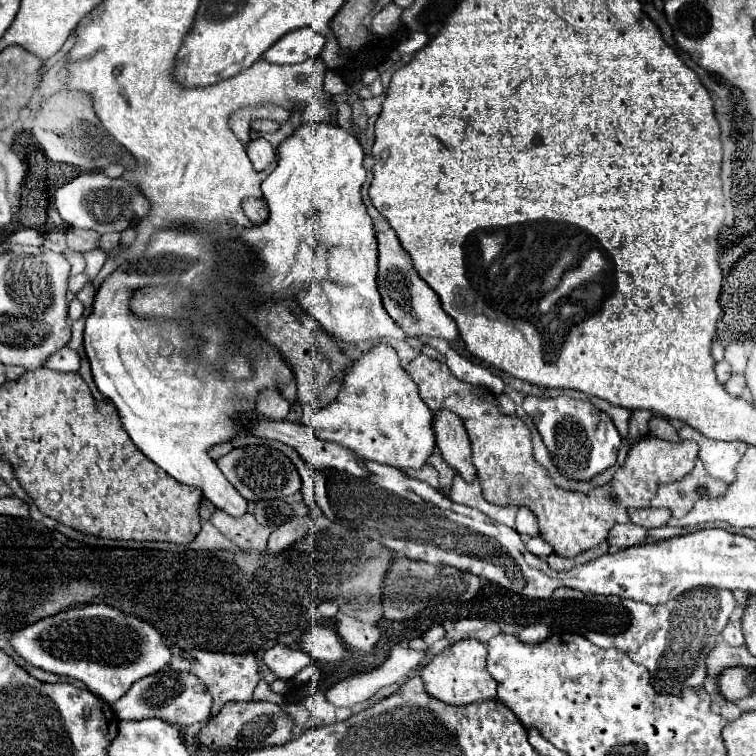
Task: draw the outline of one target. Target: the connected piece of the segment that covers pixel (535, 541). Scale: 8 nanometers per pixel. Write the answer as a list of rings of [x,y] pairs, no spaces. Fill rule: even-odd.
[[[531,537],[529,541],[527,541],[527,549],[533,553],[533,555],[537,555],[537,557],[547,557],[553,549],[551,549],[551,545],[547,543],[547,541],[543,541],[541,537]]]

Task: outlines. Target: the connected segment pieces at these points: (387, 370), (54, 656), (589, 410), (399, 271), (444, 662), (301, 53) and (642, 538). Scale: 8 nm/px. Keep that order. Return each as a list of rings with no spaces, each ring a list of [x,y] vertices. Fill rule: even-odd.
[[[383,343],[353,363],[353,367],[347,371],[345,385],[343,385],[341,393],[337,395],[337,399],[331,405],[327,405],[325,409],[315,411],[315,415],[311,419],[311,429],[323,441],[339,443],[339,445],[355,451],[359,457],[363,457],[367,461],[391,465],[401,471],[423,467],[435,449],[435,431],[433,431],[431,411],[419,397],[419,391],[417,391],[417,385],[413,383],[413,379],[401,367],[395,349],[389,345],[383,345]]]
[[[105,603],[71,607],[55,617],[27,625],[27,629],[11,637],[11,645],[27,663],[83,681],[93,695],[109,705],[119,701],[135,681],[159,673],[171,661],[171,647],[153,625]]]
[[[525,397],[523,409],[535,419],[535,427],[547,445],[553,463],[571,479],[591,479],[603,469],[615,465],[621,437],[607,413],[599,411],[589,401],[573,397]]]
[[[393,229],[377,231],[377,251],[379,251],[379,275],[377,275],[377,287],[383,299],[385,311],[393,317],[393,321],[407,333],[407,337],[439,337],[447,343],[453,343],[459,339],[459,331],[455,321],[443,311],[441,301],[433,289],[419,277],[419,273],[413,267],[413,261],[409,253],[403,251],[399,245]]]
[[[461,639],[449,645],[443,653],[435,655],[421,671],[421,679],[429,695],[449,705],[469,705],[495,697],[497,681],[487,673],[487,643],[479,639]]]
[[[301,27],[297,31],[287,33],[275,45],[267,49],[263,55],[269,63],[277,65],[296,65],[307,59],[315,59],[321,55],[325,45],[325,37],[311,27]]]
[[[625,523],[625,525],[615,525],[607,537],[609,545],[617,545],[623,549],[623,545],[641,545],[647,541],[647,529]]]

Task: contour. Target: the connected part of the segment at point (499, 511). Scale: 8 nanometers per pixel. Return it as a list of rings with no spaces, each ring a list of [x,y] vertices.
[[[481,499],[481,501],[477,501],[477,509],[487,513],[487,517],[491,517],[491,519],[495,519],[507,527],[513,527],[513,523],[515,523],[515,511],[517,511],[515,507],[503,509],[503,507],[495,507],[495,505],[487,503],[485,499]]]

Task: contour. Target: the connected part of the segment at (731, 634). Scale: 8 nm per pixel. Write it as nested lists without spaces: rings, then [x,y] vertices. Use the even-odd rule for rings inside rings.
[[[731,621],[731,623],[723,629],[721,637],[723,637],[727,643],[731,643],[731,645],[743,645],[743,643],[745,643],[745,637],[743,637],[741,623],[739,623],[739,621]]]

